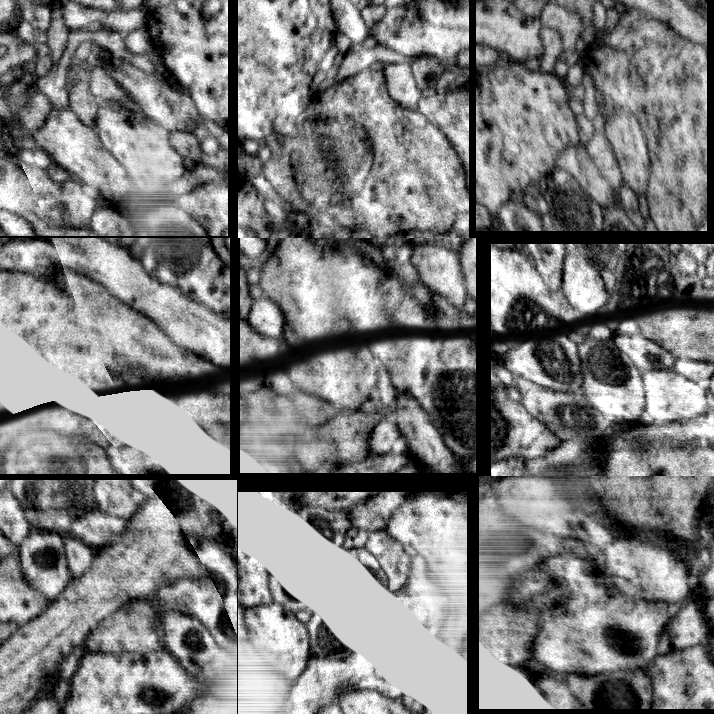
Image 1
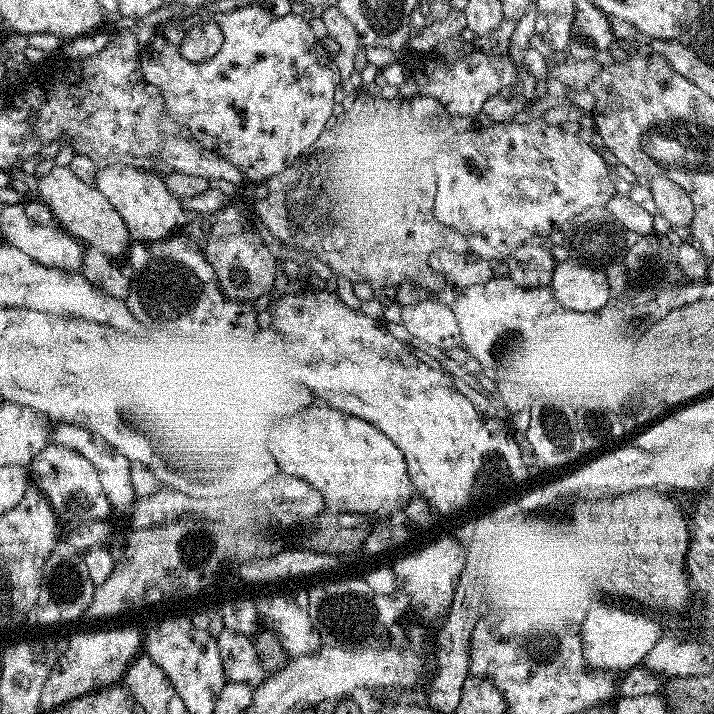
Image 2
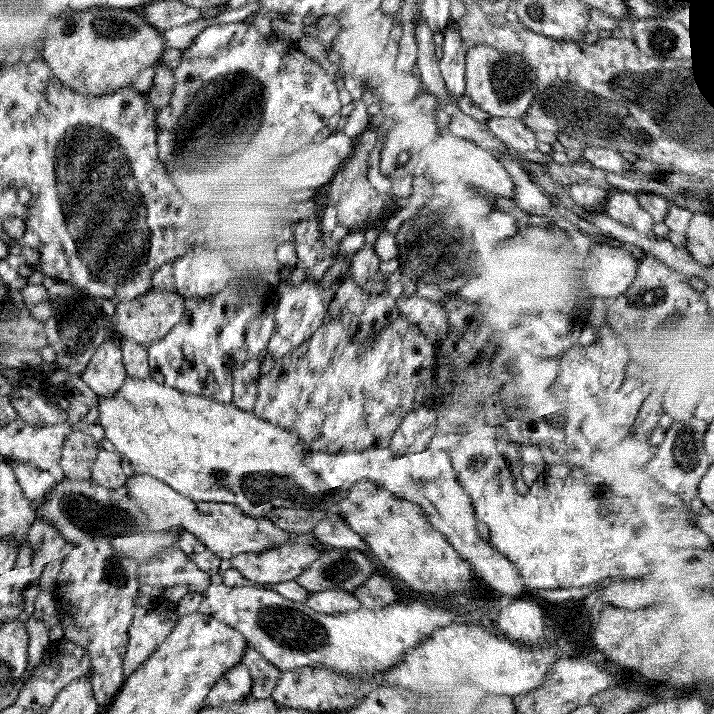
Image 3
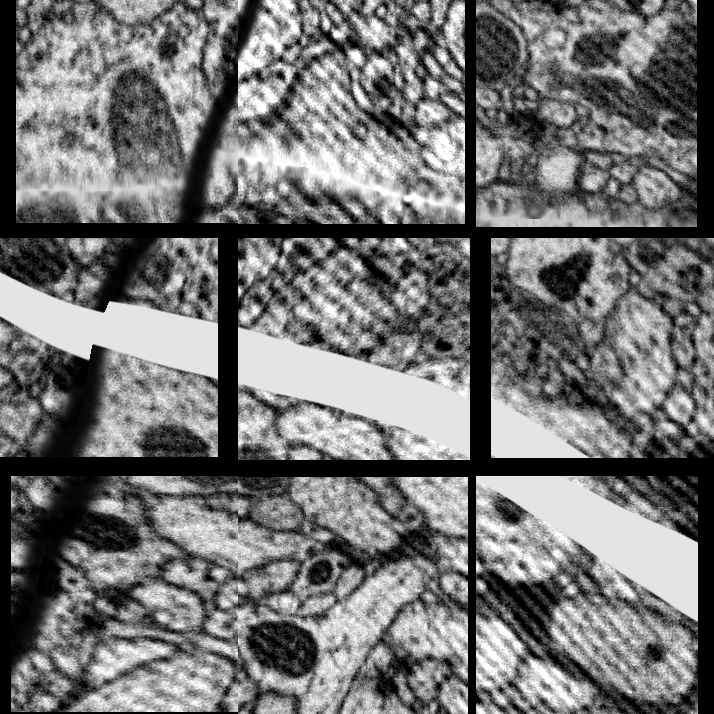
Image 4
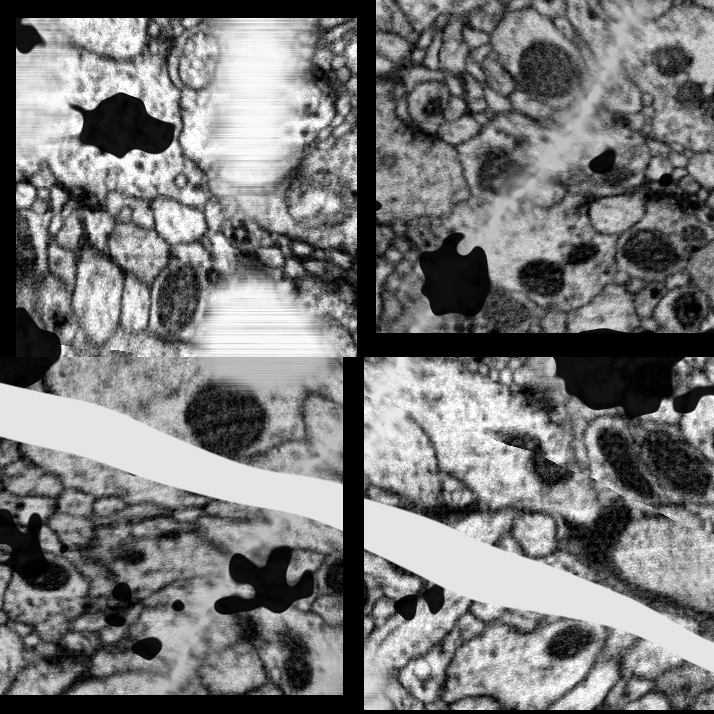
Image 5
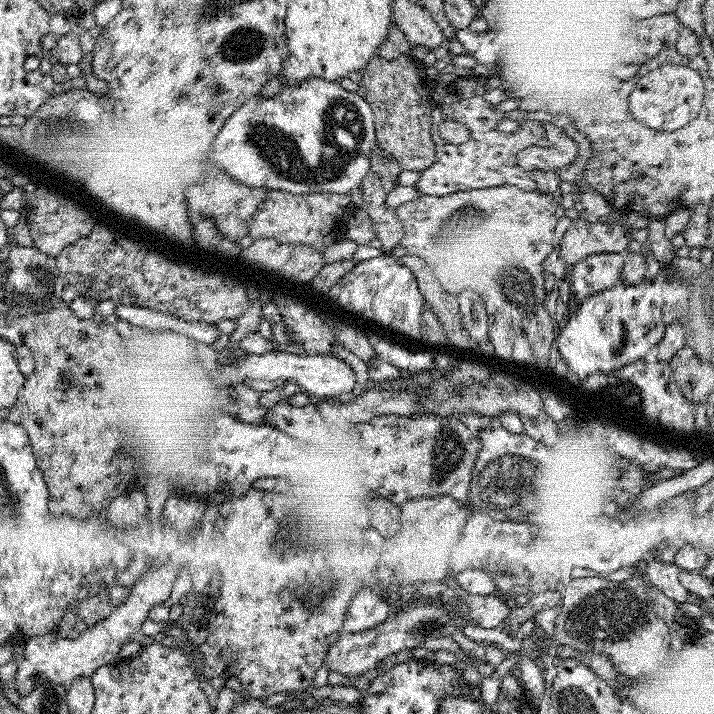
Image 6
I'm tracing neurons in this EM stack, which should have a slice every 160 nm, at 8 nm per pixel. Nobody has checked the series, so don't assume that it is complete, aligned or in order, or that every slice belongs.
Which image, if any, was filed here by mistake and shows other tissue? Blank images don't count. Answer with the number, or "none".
6

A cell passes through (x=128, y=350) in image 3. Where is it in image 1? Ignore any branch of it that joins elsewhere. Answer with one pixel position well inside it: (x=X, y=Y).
(x=111, y=226)

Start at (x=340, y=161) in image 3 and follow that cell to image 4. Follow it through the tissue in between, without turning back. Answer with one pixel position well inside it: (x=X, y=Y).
(x=263, y=95)

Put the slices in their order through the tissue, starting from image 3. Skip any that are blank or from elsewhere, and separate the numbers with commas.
3, 4, 5, 2, 1

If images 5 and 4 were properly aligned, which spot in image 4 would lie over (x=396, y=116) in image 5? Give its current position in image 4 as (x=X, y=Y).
(x=354, y=81)

